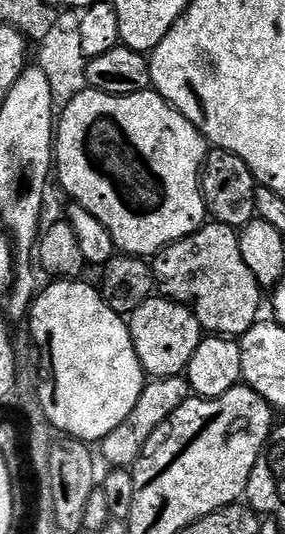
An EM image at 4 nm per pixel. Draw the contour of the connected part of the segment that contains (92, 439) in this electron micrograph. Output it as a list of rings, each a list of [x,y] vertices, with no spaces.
[[[53,280],[50,282],[53,283],[46,290],[44,287],[34,299],[27,317],[29,334],[33,337],[34,344],[41,349],[41,406],[39,406],[39,410],[44,414],[54,431],[71,438],[80,438],[83,442],[97,444],[102,438],[115,432],[115,428],[119,428],[119,424],[123,424],[123,420],[127,420],[127,416],[131,416],[131,408],[135,408],[135,404],[139,404],[139,396],[145,387],[147,375],[139,364],[139,356],[135,352],[135,344],[131,340],[128,321],[105,303],[100,289],[96,285],[88,286],[85,280]]]

